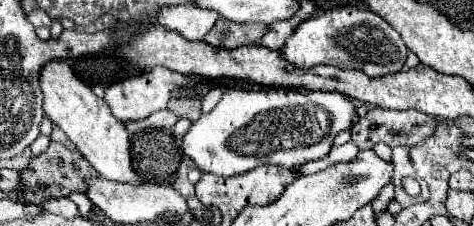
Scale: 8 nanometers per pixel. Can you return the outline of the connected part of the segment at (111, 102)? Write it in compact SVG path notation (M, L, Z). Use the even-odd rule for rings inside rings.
M154 67L142 75L136 75L136 77L128 77L124 81L118 81L114 85L110 85L106 89L106 95L104 95L104 101L106 105L110 107L112 115L116 119L120 119L122 123L128 123L128 121L142 121L146 115L152 115L156 111L162 111L168 103L168 99L172 97L172 89L176 87L190 87L194 83L200 83L204 81L204 77L192 77L192 75L180 75L180 73L172 73L164 67Z

